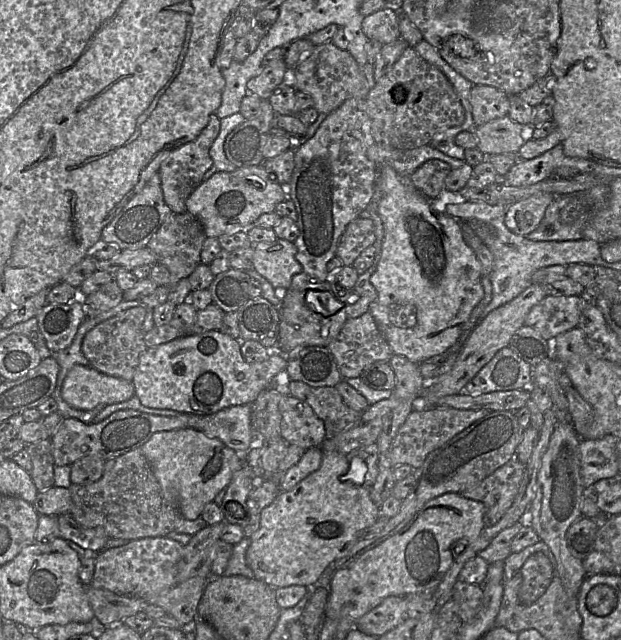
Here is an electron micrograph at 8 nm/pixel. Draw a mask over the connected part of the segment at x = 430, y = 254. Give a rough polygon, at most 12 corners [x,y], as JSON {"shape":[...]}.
{"shape":[[389,164],[369,312],[423,363],[484,297],[460,221]]}

